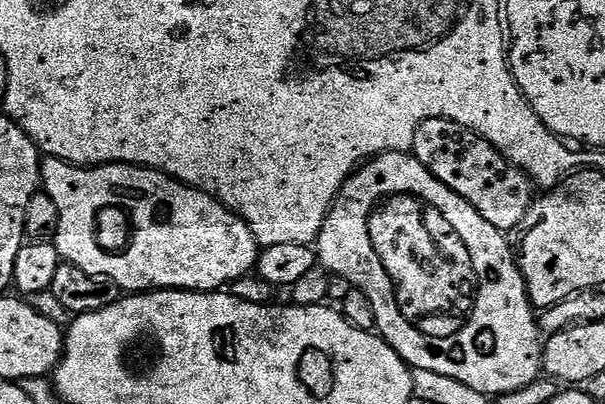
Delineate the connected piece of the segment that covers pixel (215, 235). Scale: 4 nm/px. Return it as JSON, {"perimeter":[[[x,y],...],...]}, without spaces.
{"perimeter":[[[45,157],[40,167],[42,190],[48,194],[57,208],[57,224],[54,241],[61,259],[65,263],[82,268],[82,272],[90,272],[94,276],[106,276],[120,285],[124,292],[147,292],[149,290],[207,290],[220,292],[231,282],[239,280],[243,274],[252,274],[256,268],[256,260],[260,257],[261,247],[256,241],[254,232],[250,232],[248,223],[244,222],[232,210],[226,209],[216,198],[211,198],[205,190],[196,190],[171,178],[163,170],[149,170],[147,166],[131,166],[129,162],[105,162],[103,166],[74,166],[63,162],[61,158]]]}

